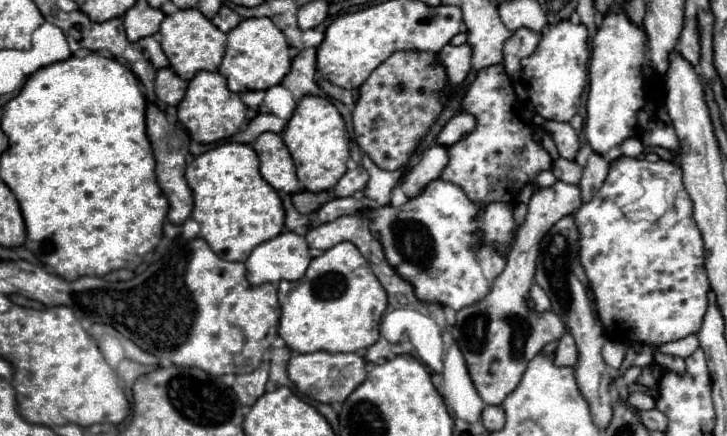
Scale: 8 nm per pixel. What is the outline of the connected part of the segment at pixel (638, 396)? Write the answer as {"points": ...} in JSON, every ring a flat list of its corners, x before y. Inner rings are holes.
{"points":[[634,391,634,393,630,393,628,403,630,403,632,407,636,407,636,409,654,409,654,405,656,405,654,399,648,397,648,395,642,393,642,391]]}

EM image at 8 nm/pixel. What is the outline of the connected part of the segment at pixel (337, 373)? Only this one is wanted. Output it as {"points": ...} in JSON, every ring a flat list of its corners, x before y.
{"points":[[292,353,288,375,302,395,320,403,342,403,366,379,366,359,358,353]]}

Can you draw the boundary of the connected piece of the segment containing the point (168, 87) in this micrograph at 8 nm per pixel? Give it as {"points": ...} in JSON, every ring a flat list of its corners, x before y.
{"points":[[172,67,158,69,156,75,156,97,166,105,178,105,186,93,186,81,180,79]]}

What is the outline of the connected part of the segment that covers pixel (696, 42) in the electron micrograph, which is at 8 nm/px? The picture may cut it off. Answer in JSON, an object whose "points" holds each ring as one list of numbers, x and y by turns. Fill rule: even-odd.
{"points":[[684,17,684,27,676,43,676,51,682,53,682,57,692,65,696,65,700,59,700,33,696,21,692,21,690,17]]}

